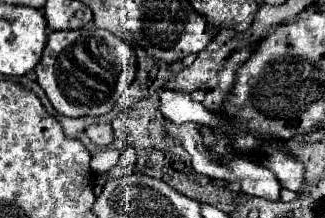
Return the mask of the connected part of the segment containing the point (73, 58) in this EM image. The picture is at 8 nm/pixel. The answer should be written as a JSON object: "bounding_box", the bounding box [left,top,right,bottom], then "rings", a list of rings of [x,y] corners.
{"bounding_box":[34,26,136,118],"rings":[[[92,26],[68,32],[58,30],[48,36],[40,64],[34,72],[36,82],[58,114],[70,118],[102,116],[112,110],[120,94],[134,82],[136,56],[124,40],[108,30],[96,30]]]}

